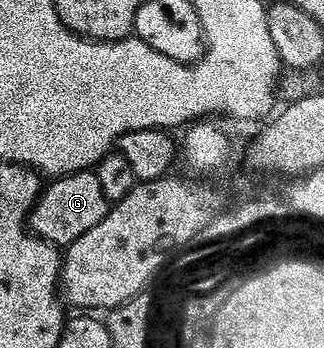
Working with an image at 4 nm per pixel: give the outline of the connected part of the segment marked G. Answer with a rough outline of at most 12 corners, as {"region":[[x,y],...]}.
{"region":[[96,171],[54,179],[27,224],[65,250],[109,217]]}

